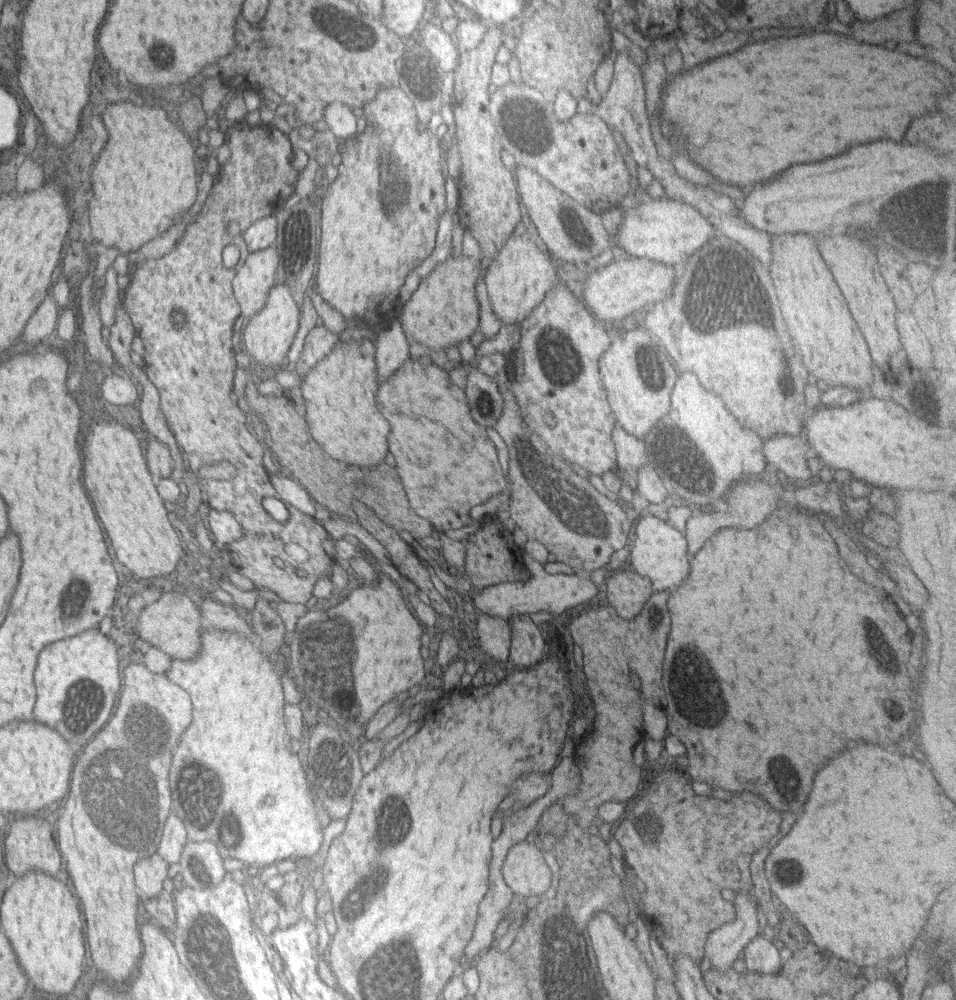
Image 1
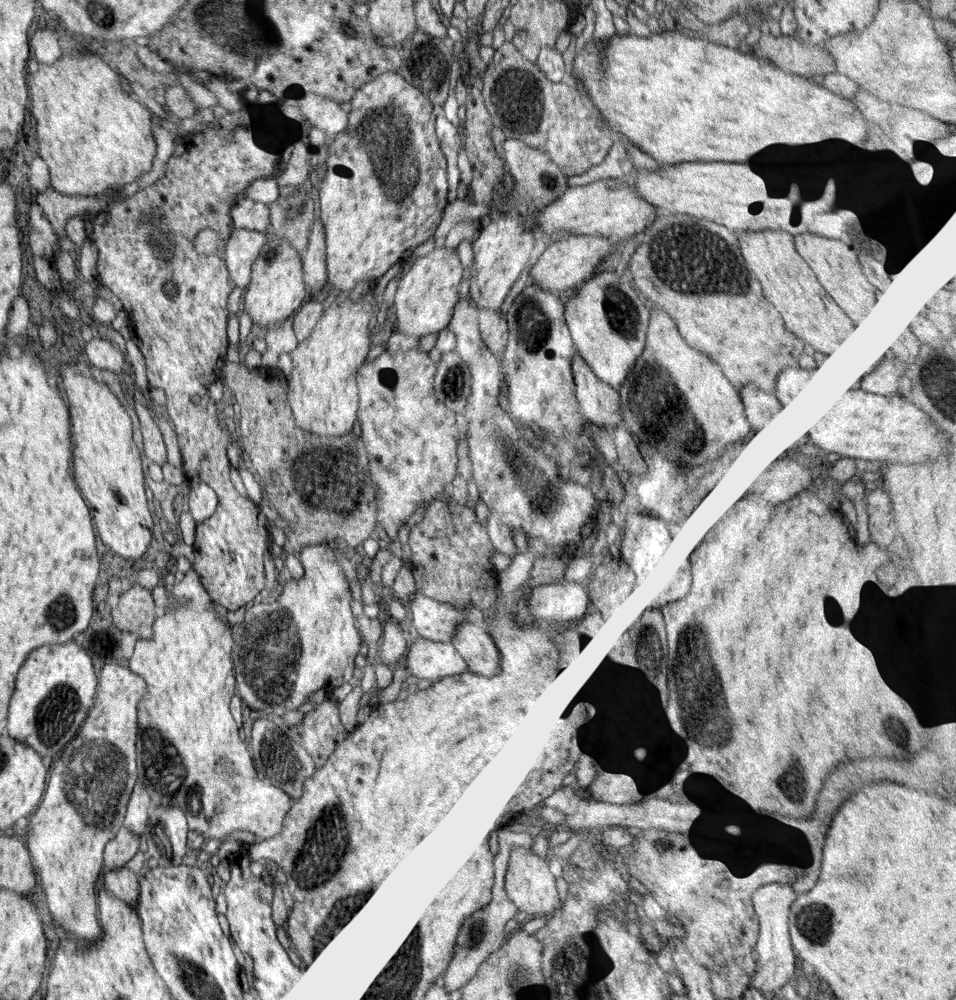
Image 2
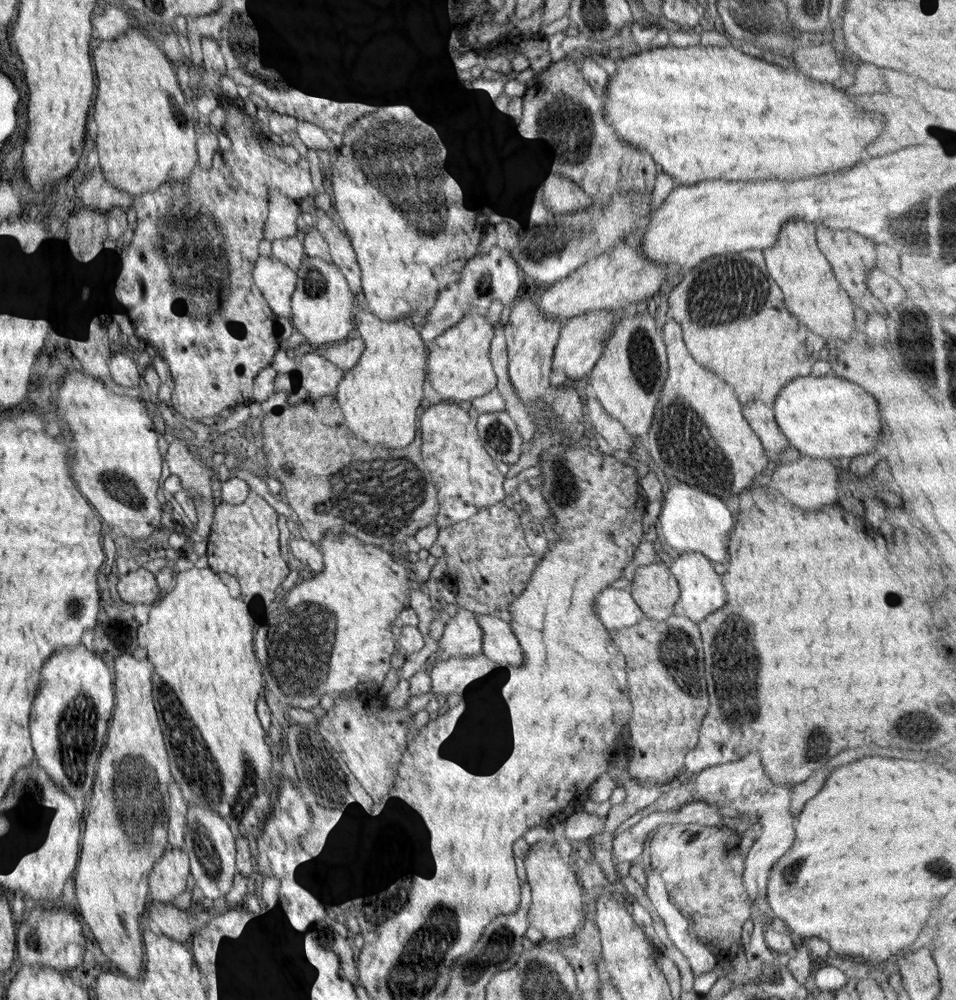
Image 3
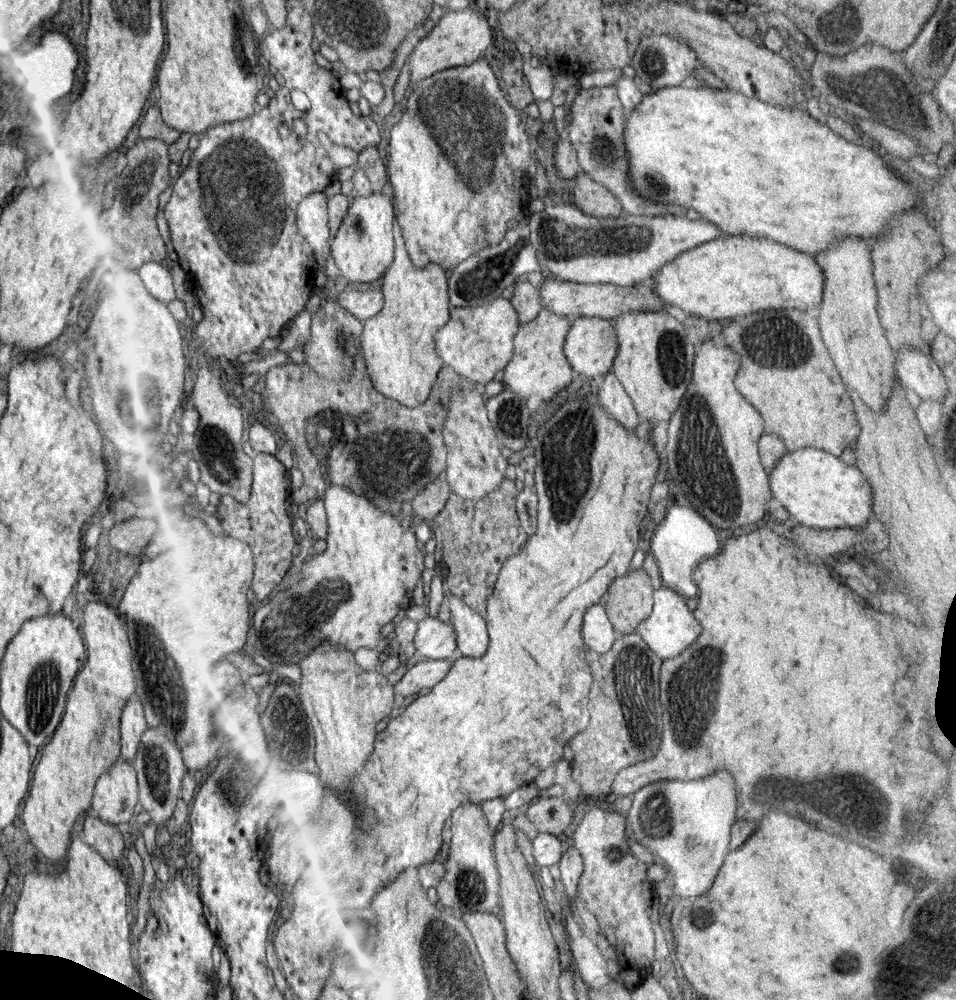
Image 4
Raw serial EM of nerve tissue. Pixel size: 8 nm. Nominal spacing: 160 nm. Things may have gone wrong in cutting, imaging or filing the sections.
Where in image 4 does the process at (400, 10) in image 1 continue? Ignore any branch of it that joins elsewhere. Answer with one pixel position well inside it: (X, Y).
(460, 38)

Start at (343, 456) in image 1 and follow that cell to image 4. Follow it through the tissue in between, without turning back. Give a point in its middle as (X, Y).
(399, 343)

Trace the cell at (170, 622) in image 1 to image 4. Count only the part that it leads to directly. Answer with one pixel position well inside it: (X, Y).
(132, 536)

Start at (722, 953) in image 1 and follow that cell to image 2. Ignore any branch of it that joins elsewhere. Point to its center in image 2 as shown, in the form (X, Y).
(779, 963)

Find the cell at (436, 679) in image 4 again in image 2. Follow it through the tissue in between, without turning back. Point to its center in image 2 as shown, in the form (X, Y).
(430, 661)

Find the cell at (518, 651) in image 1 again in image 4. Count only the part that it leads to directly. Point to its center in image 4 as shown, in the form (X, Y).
(473, 640)

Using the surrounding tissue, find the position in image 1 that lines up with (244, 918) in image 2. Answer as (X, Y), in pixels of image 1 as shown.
(294, 950)

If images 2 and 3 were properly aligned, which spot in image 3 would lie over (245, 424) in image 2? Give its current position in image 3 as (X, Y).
(283, 441)

